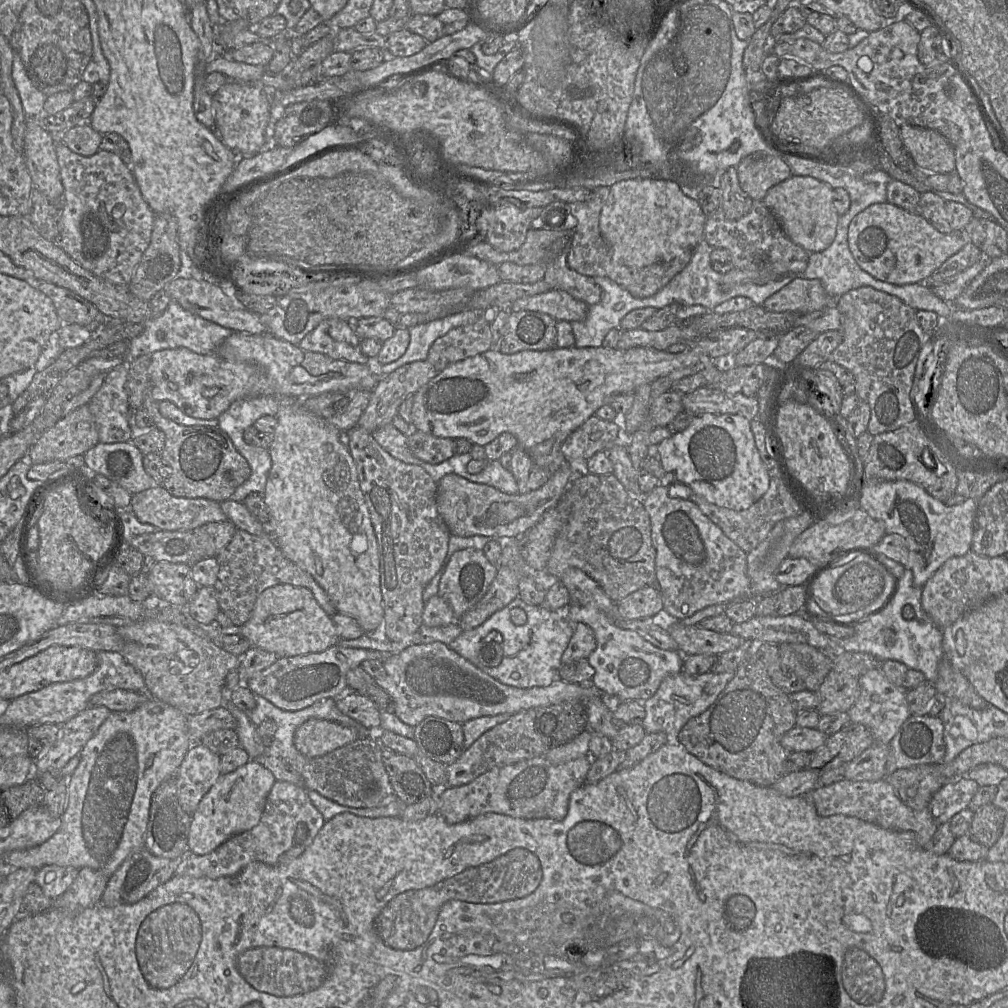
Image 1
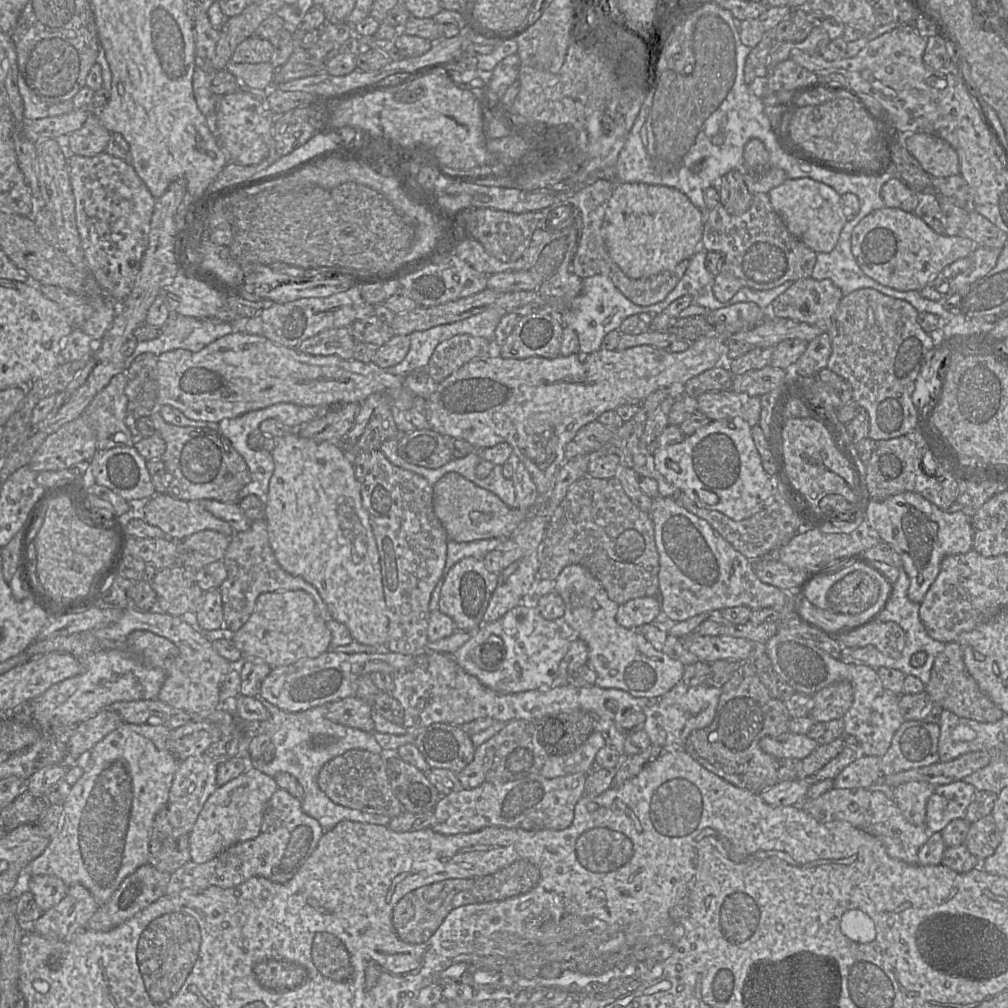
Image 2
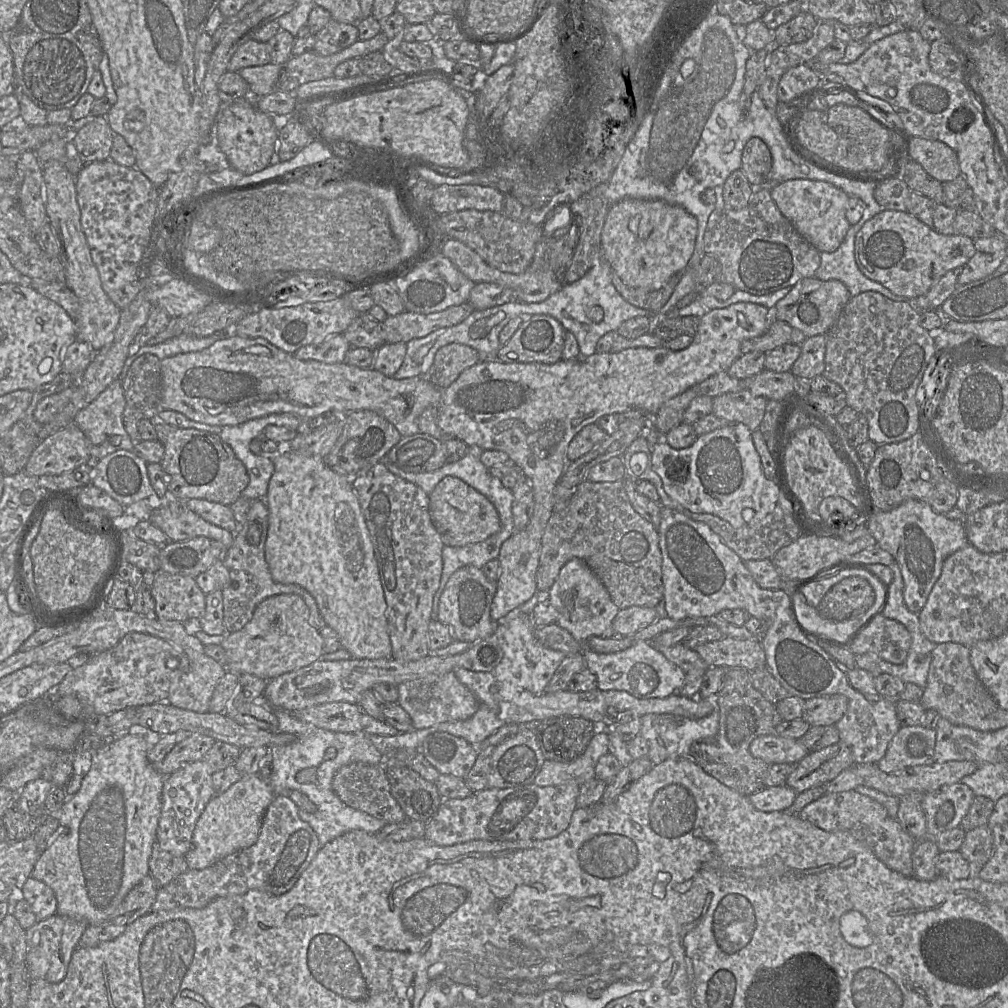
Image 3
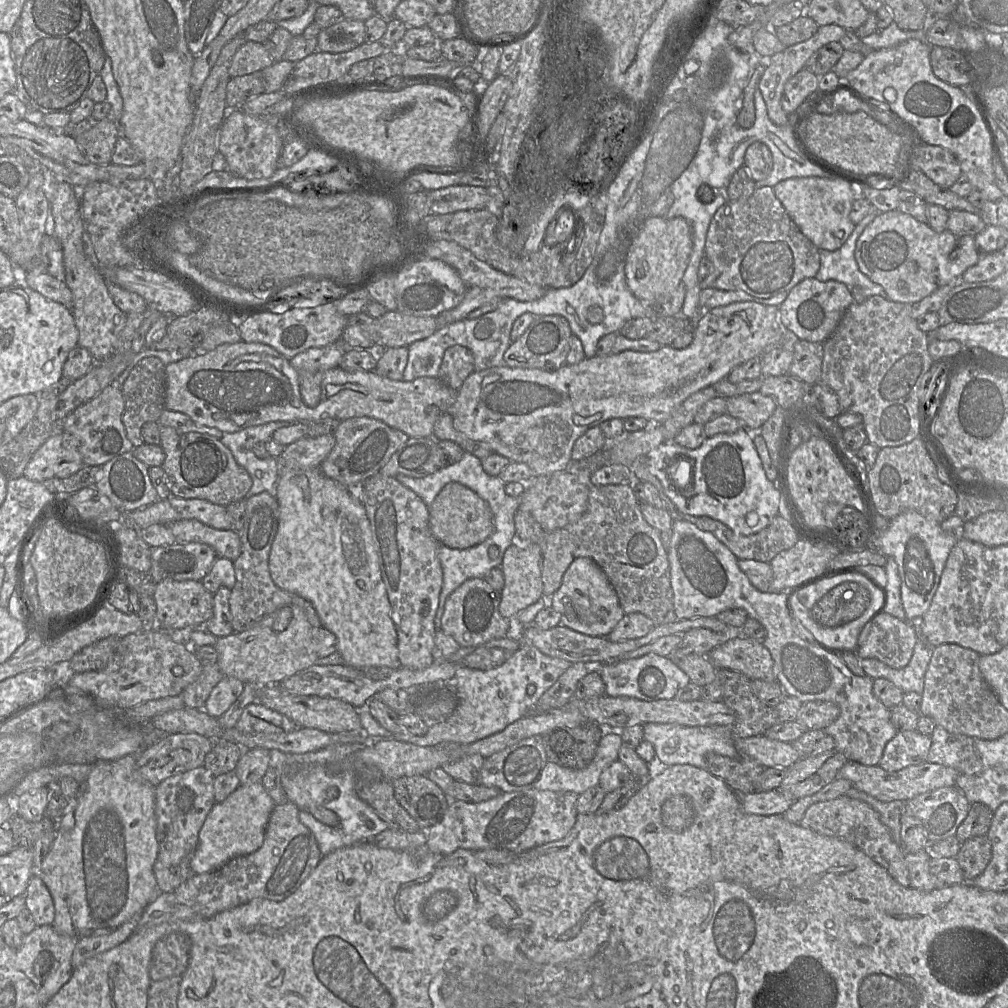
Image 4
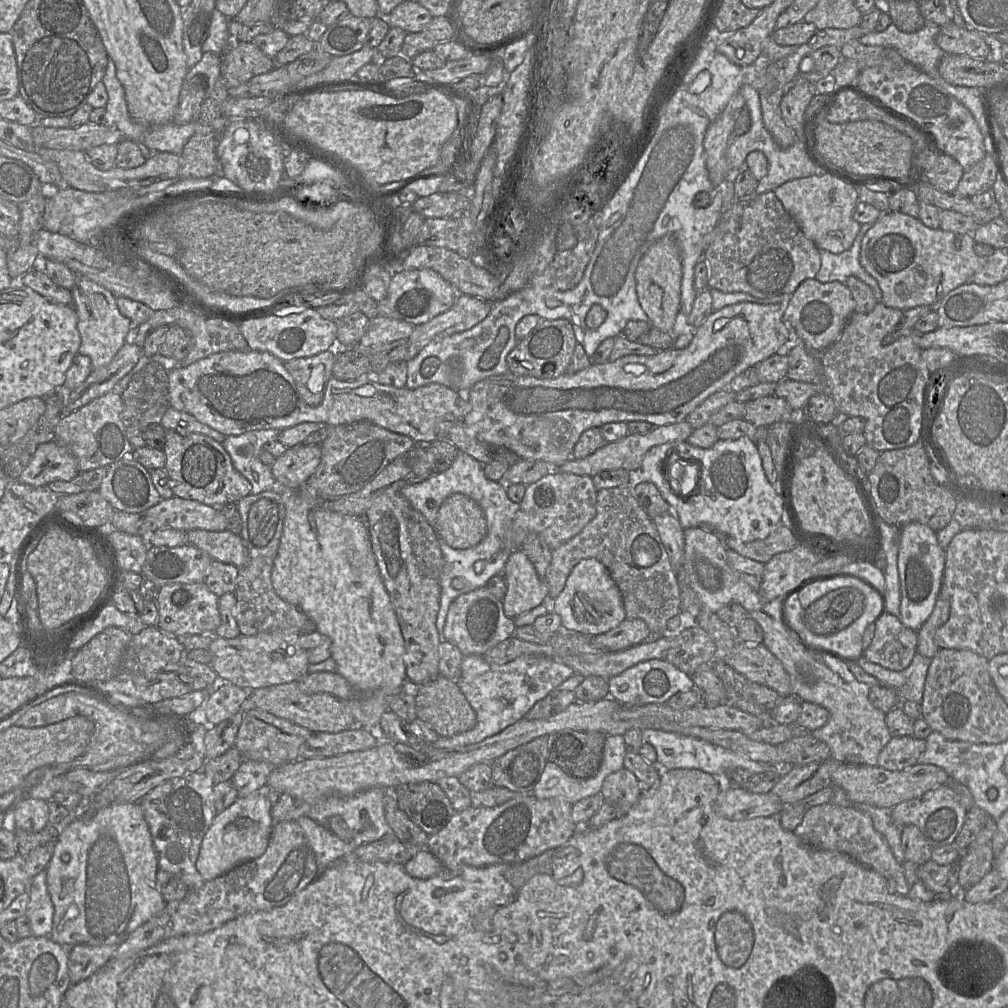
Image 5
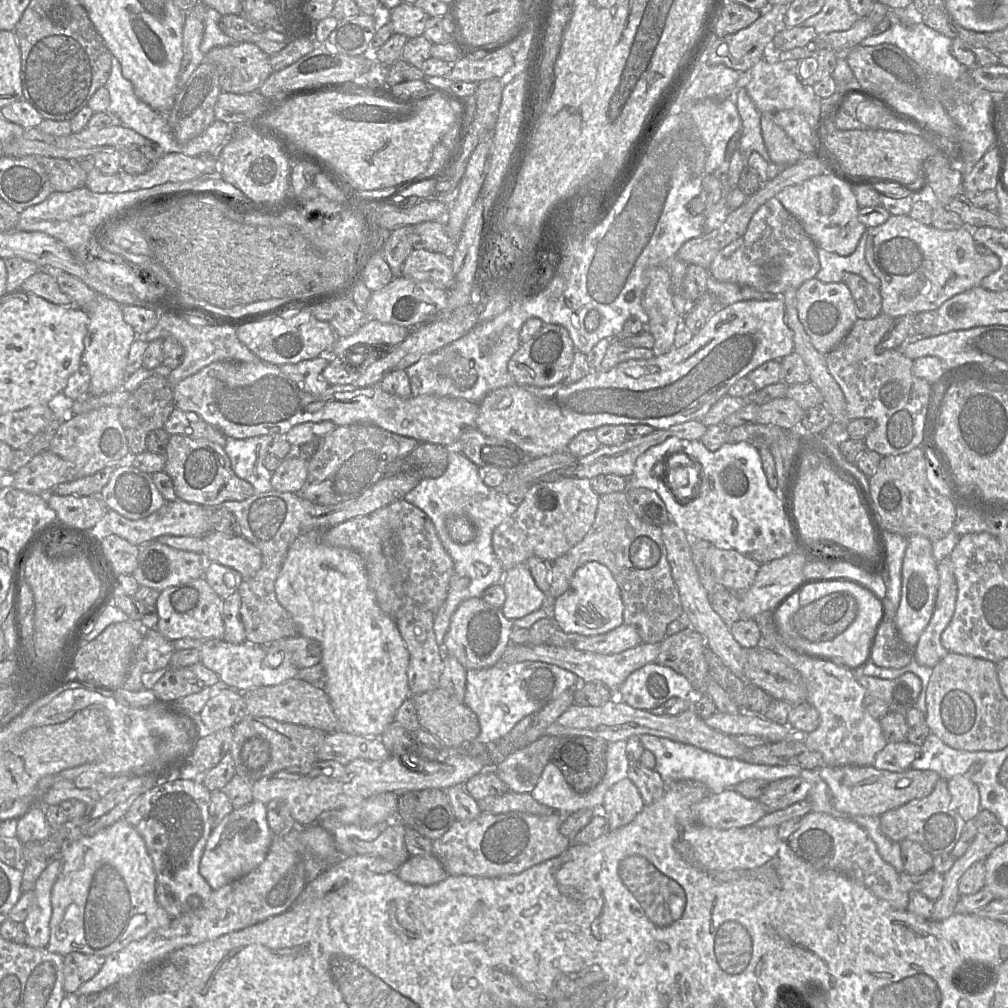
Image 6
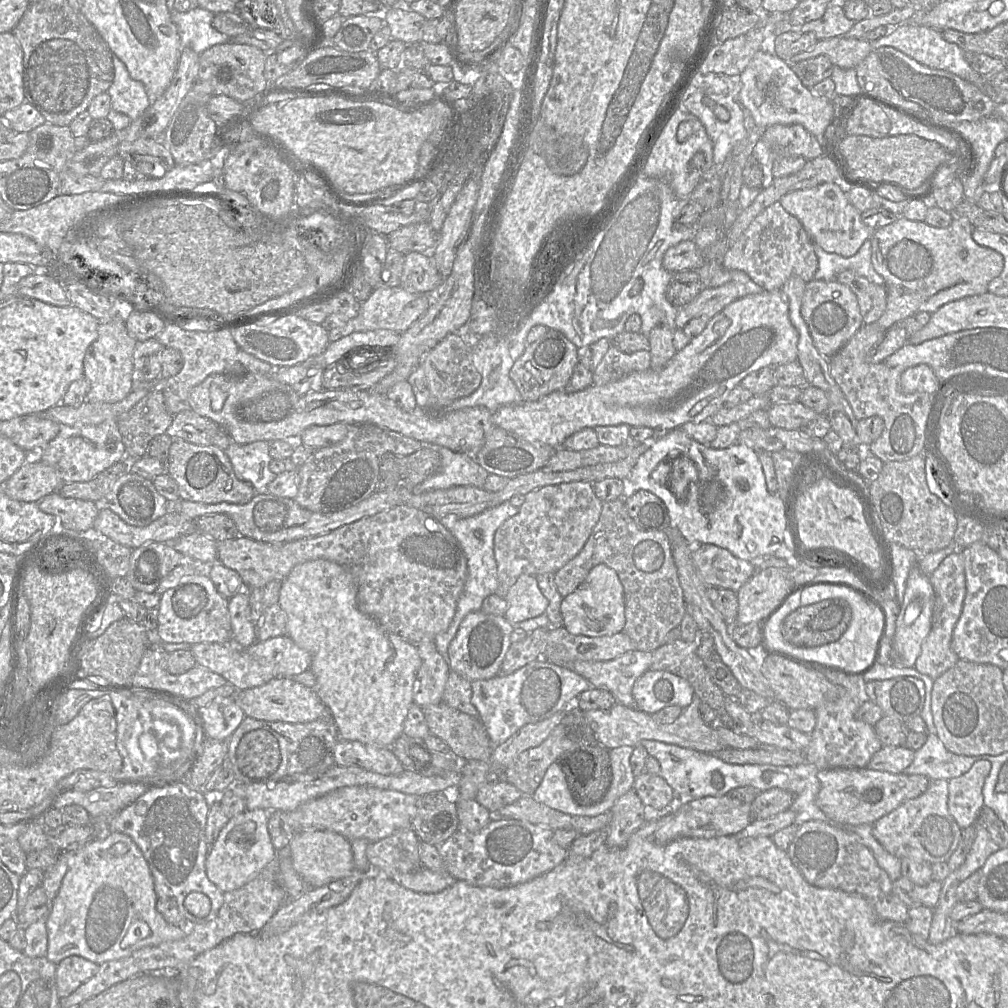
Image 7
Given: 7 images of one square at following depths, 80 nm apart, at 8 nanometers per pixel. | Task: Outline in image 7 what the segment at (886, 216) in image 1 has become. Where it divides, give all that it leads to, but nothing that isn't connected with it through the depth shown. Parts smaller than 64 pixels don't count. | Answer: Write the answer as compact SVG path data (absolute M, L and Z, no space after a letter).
M901 216L895 222L873 231L870 239L871 261L875 271L884 278L887 291L886 309L877 321L881 328L887 330L916 313L932 314L949 302L988 292L990 281L1003 270L1004 258L996 250L976 243L972 238L973 228L965 217L954 217L948 227L936 228L924 221L909 220Z

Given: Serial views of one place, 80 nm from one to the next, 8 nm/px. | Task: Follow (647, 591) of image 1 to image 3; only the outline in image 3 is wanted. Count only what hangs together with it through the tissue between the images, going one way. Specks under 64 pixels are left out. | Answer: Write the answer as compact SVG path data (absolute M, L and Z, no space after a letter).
M631 606L620 609L613 621L615 636L629 636L648 627L658 620L656 608Z

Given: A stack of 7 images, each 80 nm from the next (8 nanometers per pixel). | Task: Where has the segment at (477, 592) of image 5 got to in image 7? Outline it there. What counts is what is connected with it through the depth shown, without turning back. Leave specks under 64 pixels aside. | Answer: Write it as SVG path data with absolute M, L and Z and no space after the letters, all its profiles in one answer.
M482 610L467 614L448 648L450 669L470 682L488 680L499 674L504 658L512 645L514 625L505 616L486 614Z

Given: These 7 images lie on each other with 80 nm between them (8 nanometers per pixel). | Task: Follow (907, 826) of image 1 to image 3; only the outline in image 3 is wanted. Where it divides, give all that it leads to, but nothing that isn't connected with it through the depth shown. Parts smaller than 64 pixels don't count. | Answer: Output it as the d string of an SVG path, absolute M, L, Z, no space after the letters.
M850 790L825 793L816 801L806 805L800 818L827 831L843 831L868 847L888 868L905 876L913 877L912 853L918 843L901 826L897 819L891 818L886 809L872 798Z

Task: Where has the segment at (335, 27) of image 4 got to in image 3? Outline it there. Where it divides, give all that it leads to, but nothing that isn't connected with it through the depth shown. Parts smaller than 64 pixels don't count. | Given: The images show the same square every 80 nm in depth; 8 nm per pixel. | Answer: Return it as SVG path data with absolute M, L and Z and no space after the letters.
M331 21L316 35L316 43L312 51L328 56L351 46L358 40L356 24Z

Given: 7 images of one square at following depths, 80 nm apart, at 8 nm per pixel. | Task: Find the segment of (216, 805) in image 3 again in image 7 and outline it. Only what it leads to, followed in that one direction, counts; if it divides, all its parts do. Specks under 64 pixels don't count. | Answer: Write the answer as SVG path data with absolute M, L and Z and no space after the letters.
M246 810L230 818L211 845L205 862L206 875L219 890L230 892L254 879L277 853L268 831L268 812Z

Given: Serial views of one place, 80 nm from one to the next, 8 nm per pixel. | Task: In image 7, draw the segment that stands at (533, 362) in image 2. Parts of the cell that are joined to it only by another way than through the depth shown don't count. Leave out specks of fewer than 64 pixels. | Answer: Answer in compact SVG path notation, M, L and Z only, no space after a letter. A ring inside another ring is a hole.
M764 290L728 304L708 321L698 336L691 338L663 367L632 372L618 381L605 385L593 384L578 392L566 393L558 390L536 401L504 405L492 412L492 423L528 442L555 448L561 447L570 435L587 427L594 429L596 426L627 424L630 427L643 426L657 432L667 432L688 422L700 423L709 420L724 407L730 392L748 374L763 367L775 367L798 360L798 340L798 331L789 318L787 298L781 290ZM523 574L510 587L506 595L505 618L516 624L546 612L548 599L538 587L535 576Z

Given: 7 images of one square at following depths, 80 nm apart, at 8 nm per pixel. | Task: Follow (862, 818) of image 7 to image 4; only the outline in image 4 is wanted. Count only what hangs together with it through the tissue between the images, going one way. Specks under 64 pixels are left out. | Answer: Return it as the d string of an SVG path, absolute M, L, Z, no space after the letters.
M847 762L840 769L837 777L849 780L855 789L860 790L879 801L906 802L926 792L956 785L958 772L951 767L929 762L908 766L897 772L887 772L878 765L866 766L857 762Z

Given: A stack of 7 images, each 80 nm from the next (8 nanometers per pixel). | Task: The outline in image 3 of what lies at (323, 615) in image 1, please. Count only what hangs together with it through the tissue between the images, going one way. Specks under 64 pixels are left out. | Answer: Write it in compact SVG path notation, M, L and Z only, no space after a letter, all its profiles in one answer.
M279 594L263 600L255 609L252 619L239 631L225 637L221 646L226 653L226 668L237 675L252 674L266 682L284 673L307 666L323 654L324 640L320 631L310 623L309 608L297 594Z

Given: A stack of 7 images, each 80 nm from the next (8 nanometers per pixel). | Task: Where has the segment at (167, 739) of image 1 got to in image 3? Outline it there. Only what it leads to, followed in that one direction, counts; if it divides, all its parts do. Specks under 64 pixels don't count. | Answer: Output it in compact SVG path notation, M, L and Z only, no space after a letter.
M130 730L127 733L116 736L113 739L96 747L93 752L91 767L88 773L83 777L82 784L77 793L68 797L61 810L57 814L58 828L55 831L55 837L48 847L38 858L31 876L49 886L57 900L57 914L77 920L83 920L89 925L98 925L108 920L118 909L126 895L138 885L146 876L150 875L149 859L152 854L153 845L156 839L156 832L162 807L162 789L165 776L154 769L147 758L150 745L145 739Z

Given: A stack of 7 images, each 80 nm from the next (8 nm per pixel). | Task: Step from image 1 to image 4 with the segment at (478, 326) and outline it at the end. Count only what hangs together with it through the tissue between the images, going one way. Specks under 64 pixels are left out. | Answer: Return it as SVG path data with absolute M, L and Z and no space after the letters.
M453 345L443 354L438 379L452 389L458 390L473 371L473 353L464 346Z

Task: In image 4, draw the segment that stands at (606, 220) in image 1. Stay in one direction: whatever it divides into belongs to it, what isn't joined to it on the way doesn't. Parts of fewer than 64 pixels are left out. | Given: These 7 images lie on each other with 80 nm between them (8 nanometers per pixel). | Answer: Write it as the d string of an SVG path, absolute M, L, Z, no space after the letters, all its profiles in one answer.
M649 217L633 238L625 260L625 280L644 307L666 303L681 284L692 251L689 223L683 217Z

